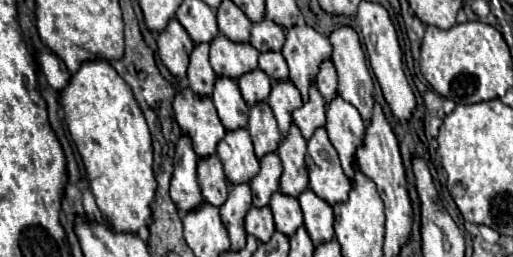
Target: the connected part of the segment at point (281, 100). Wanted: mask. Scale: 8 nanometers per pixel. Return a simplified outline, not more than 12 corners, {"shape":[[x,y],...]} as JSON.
{"shape":[[274,80],[268,104],[286,134],[302,104],[292,80]]}

